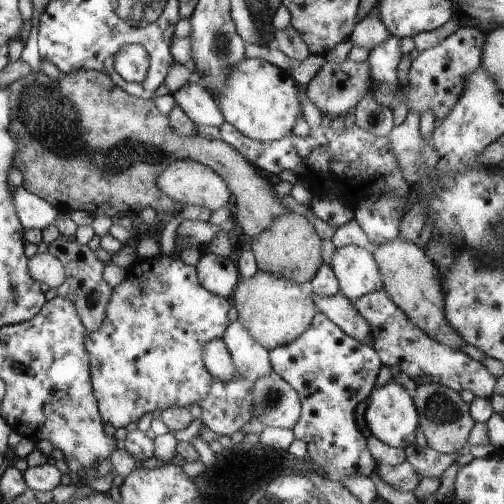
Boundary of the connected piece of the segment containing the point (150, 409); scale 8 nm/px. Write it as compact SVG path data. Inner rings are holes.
M178 253L170 255L159 254L156 257L142 258L138 257L136 262L133 262L127 270L126 278L122 282L112 288L112 296L106 304L104 322L102 328L96 332L90 332L85 342L86 352L89 352L90 368L92 369L93 391L96 393L97 404L100 406L101 416L108 424L113 424L114 428L132 427L136 425L142 416L146 414L155 414L165 411L167 408L180 407L190 408L194 403L201 403L202 400L209 395L213 388L213 375L205 364L206 347L209 340L222 338L225 331L228 330L231 323L228 319L228 311L233 306L232 300L229 297L221 297L215 293L211 293L209 289L201 284L200 278L197 276L195 266L186 266L184 262L180 262Z

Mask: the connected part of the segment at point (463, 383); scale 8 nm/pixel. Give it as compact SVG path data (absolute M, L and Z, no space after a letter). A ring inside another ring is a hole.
M384 288L360 296L353 304L354 308L370 322L372 344L380 353L382 364L400 366L401 371L406 372L417 386L430 383L444 384L456 392L470 390L476 398L490 399L493 396L497 378L492 376L480 361L422 332L405 310L394 304Z

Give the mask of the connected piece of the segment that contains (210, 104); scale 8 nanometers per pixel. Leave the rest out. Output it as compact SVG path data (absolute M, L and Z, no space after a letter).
M191 79L172 95L175 104L185 109L194 124L220 128L225 122L215 97L195 80Z

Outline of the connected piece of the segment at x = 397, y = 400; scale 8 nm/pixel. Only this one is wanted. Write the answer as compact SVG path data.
M394 379L381 387L374 388L374 392L370 395L370 403L366 404L363 411L368 430L378 440L391 447L402 449L409 447L414 442L420 414L416 412L417 406L414 406L414 403L408 392Z

